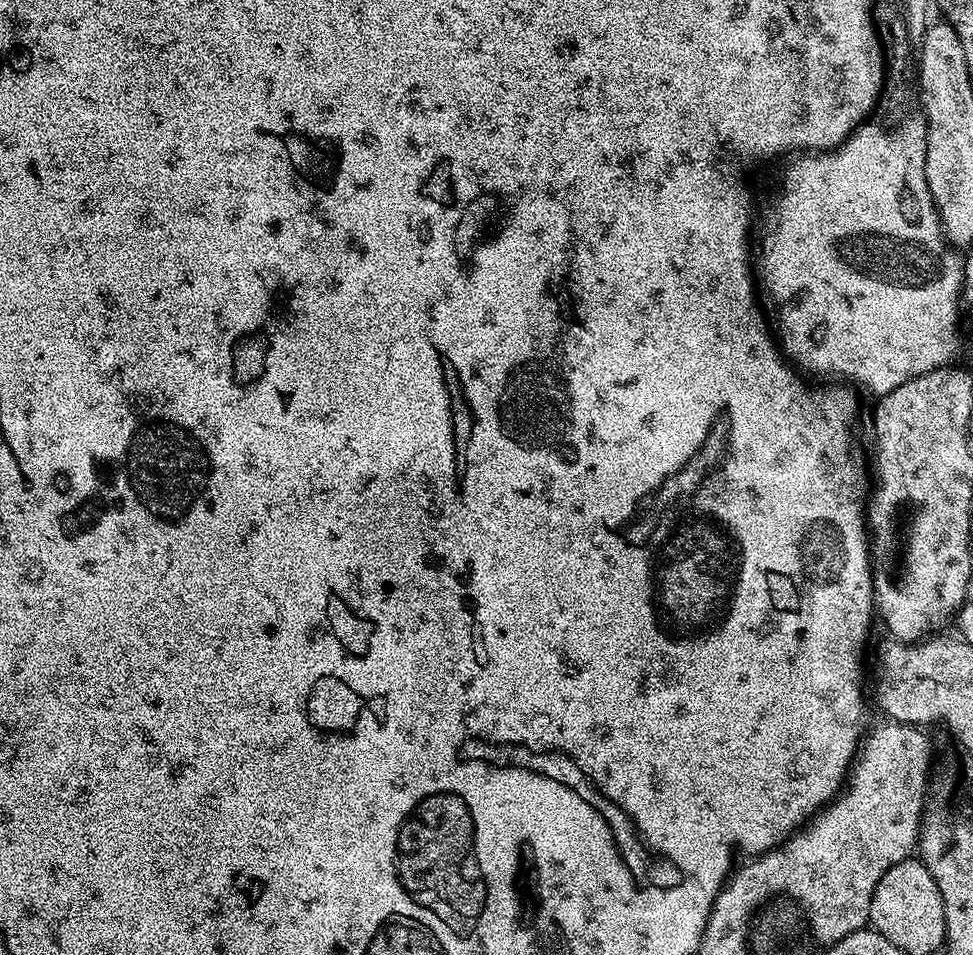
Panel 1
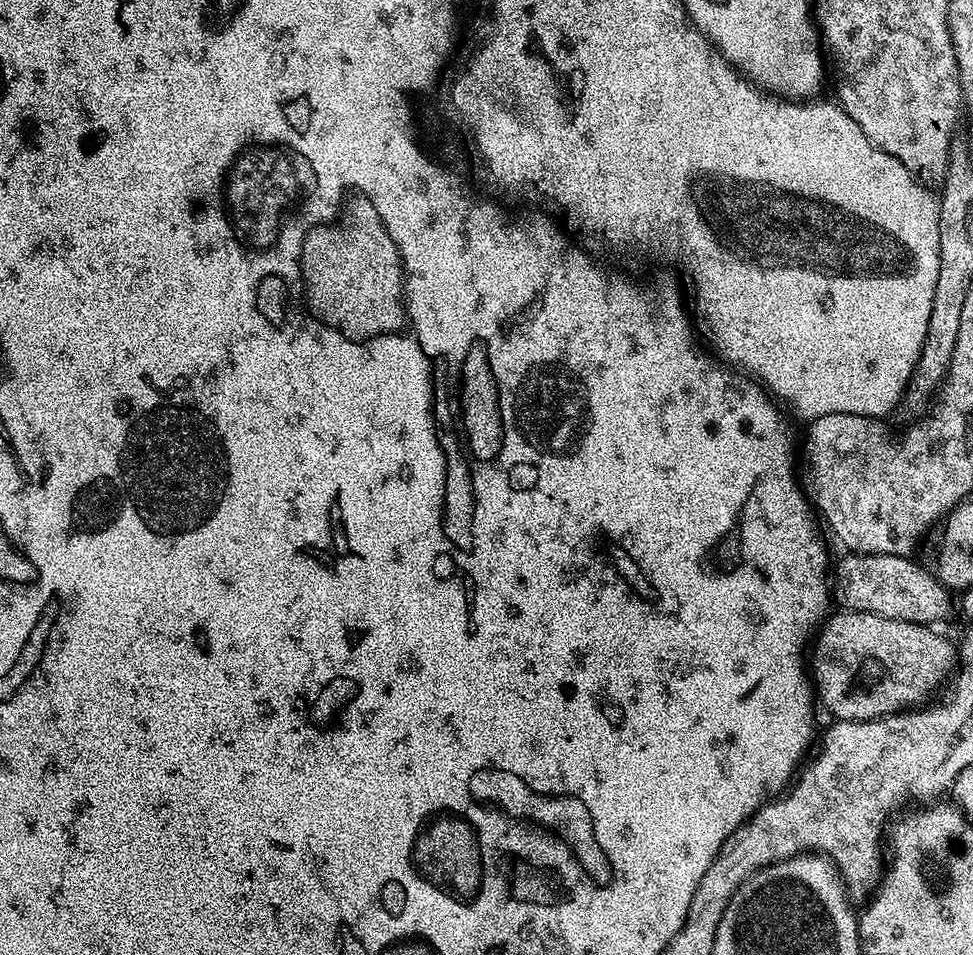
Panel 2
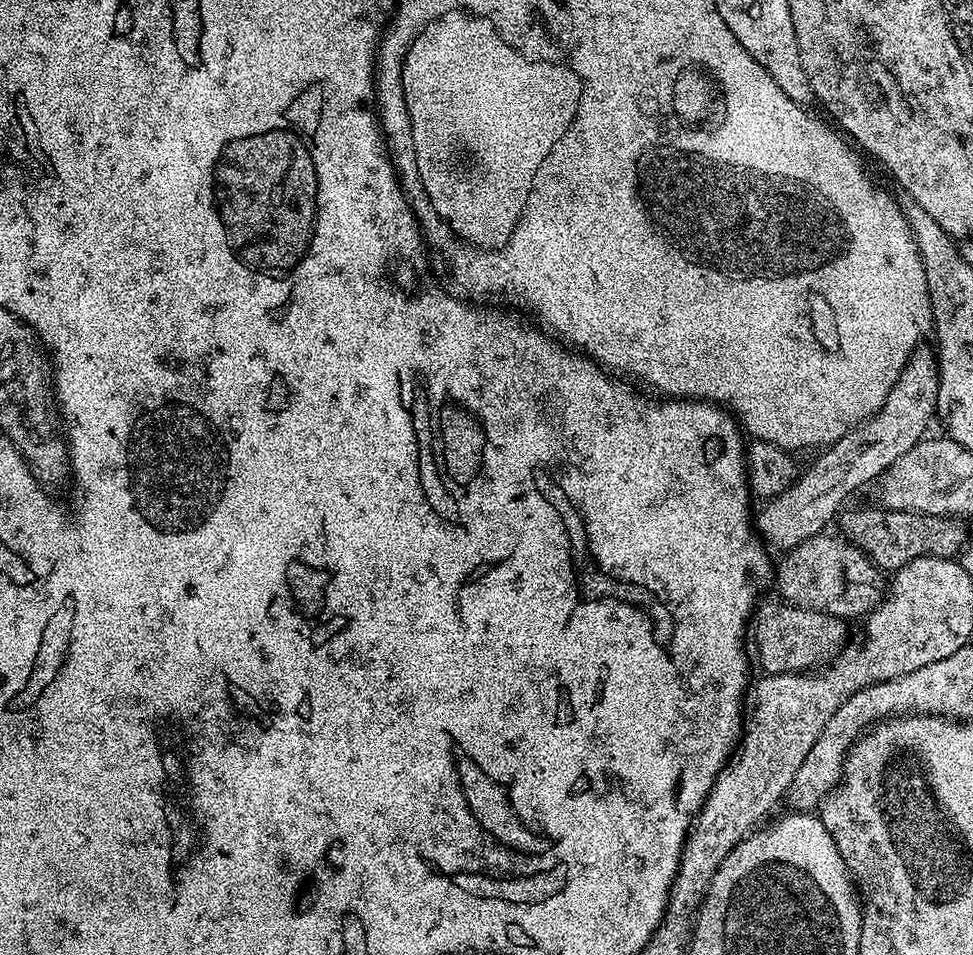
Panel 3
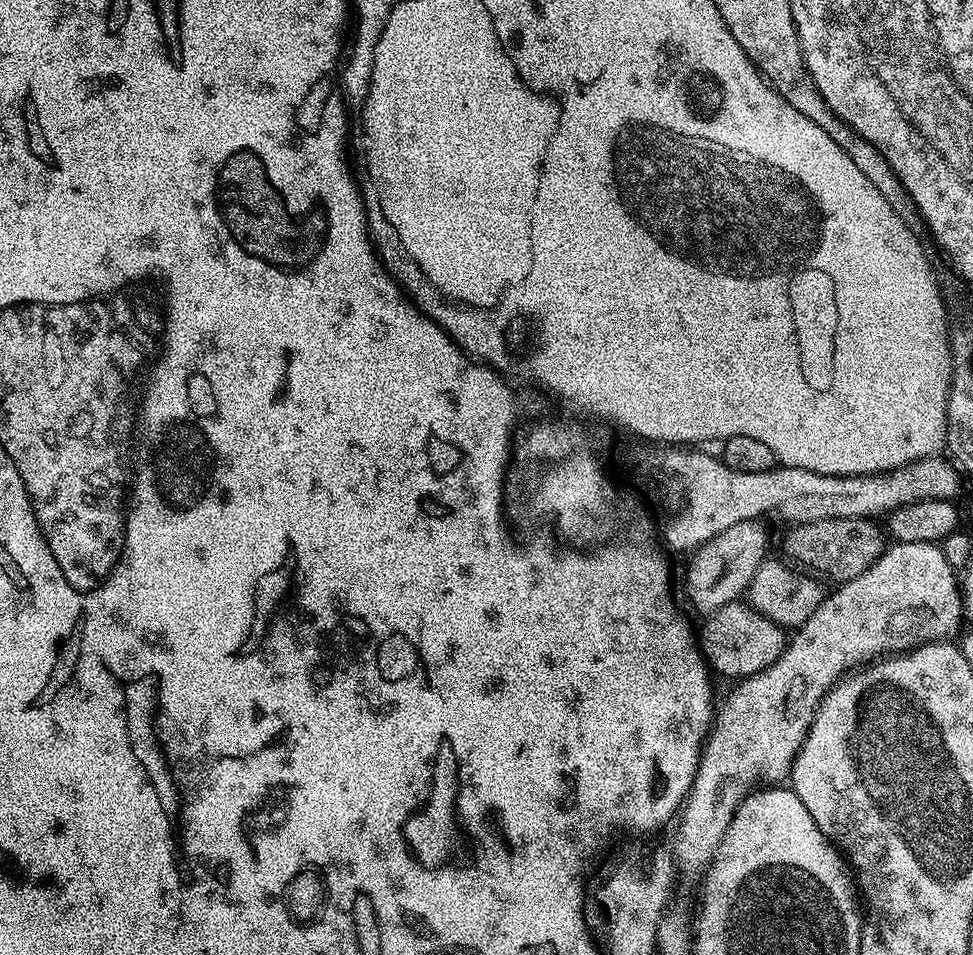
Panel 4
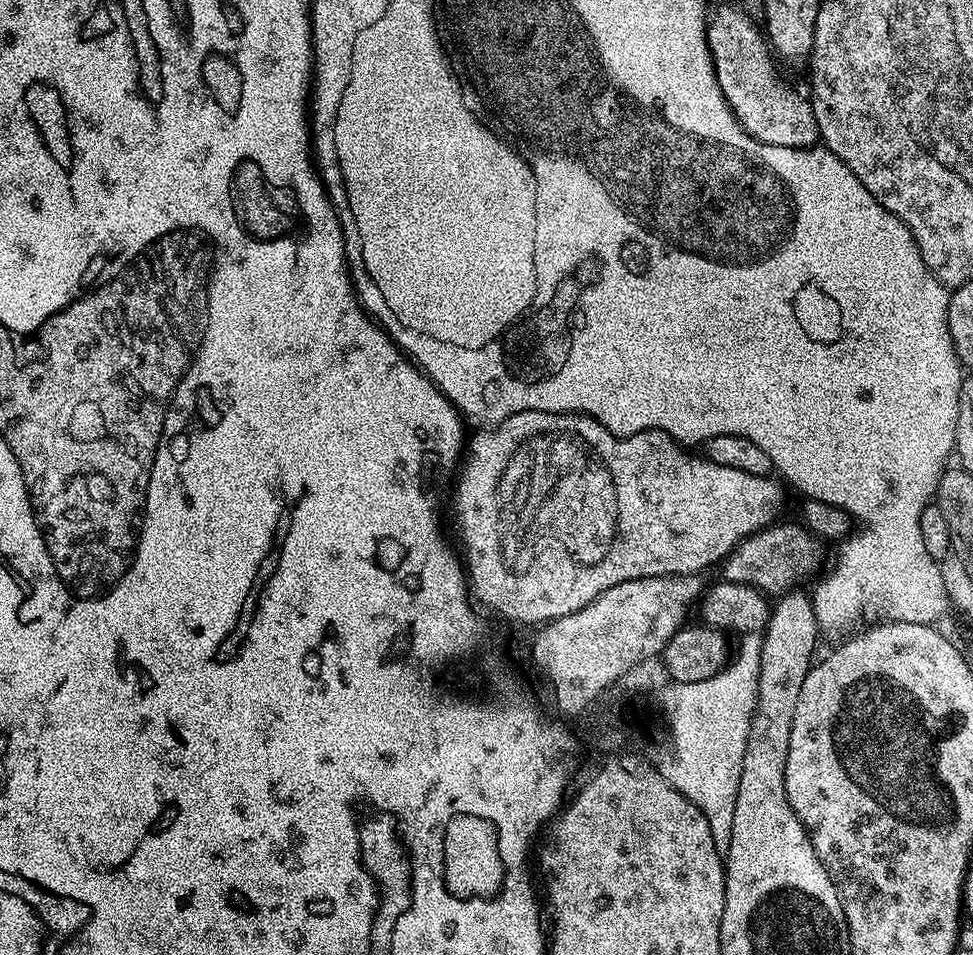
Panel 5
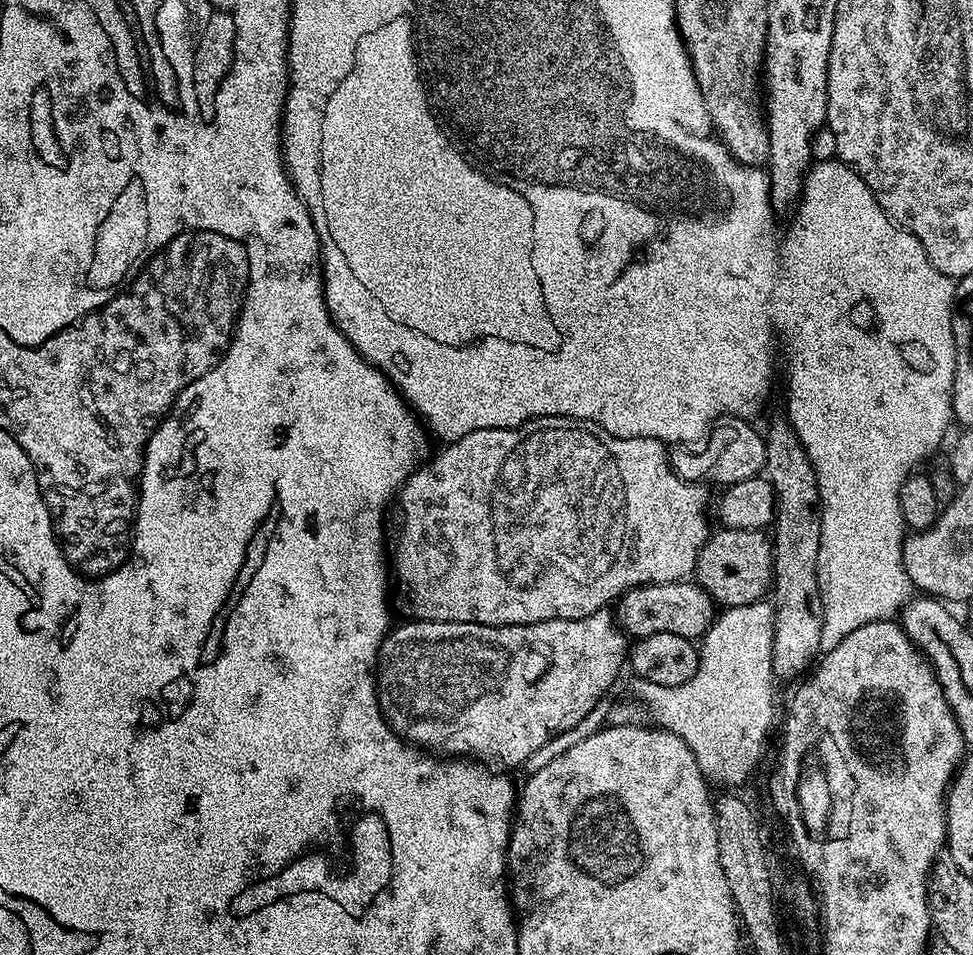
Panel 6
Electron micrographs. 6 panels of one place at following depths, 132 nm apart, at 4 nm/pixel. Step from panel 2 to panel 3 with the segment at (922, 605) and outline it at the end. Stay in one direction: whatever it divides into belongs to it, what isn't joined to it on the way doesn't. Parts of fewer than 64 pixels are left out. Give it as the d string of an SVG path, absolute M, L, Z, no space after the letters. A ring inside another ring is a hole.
M821 534L803 540L797 548L787 549L774 568L774 585L780 591L779 599L797 608L809 608L831 616L849 618L863 617L872 611L886 595L886 576L880 568L858 546L839 535Z

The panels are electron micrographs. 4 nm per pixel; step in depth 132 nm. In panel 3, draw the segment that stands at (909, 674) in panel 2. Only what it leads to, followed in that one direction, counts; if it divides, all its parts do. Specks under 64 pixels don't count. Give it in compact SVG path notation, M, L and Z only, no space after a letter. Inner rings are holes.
M784 602L775 603L761 603L755 609L750 621L750 644L754 649L754 660L764 667L765 673L802 672L815 669L831 661L849 639L848 628L844 625L847 623L839 616L831 616L809 608L789 606Z

